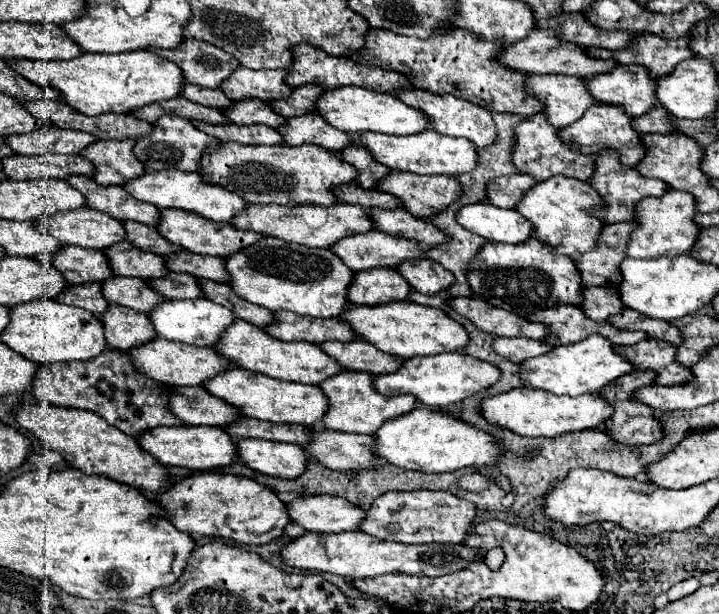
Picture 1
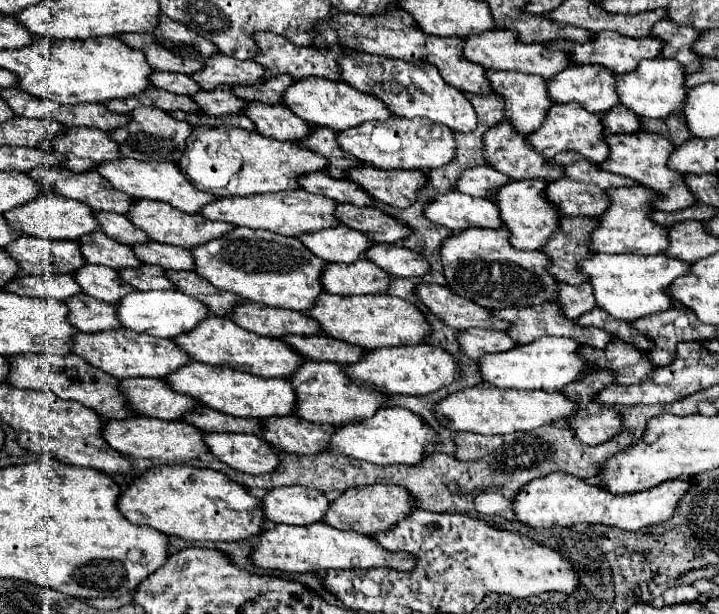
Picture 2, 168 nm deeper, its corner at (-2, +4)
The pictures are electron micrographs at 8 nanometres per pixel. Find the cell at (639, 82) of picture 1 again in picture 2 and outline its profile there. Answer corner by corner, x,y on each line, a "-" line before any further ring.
567,66
563,72
547,80
547,96
555,104
577,102
581,108
589,110
591,114
601,114
601,112
607,112
607,108
611,110
617,104
617,92
613,84
615,84
615,78
611,72
607,72
607,68
599,68
599,66
573,66
571,68

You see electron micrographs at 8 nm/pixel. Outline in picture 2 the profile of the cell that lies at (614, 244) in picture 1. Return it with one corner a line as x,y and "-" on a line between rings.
587,216
559,220
559,228
551,236
551,240
547,240
547,244
543,244
543,254
551,260
551,268
547,268
547,272
551,270
555,280
559,280
563,284
571,284
571,286
579,286
579,284
587,282
585,276
577,270
577,262
591,256
591,252
587,250
587,244
589,244
589,234
593,232
593,228
595,228
595,218
587,218

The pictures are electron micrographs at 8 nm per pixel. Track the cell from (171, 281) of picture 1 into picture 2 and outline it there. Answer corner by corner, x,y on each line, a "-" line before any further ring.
141,264
139,268
121,268
117,270
121,280
135,290
169,290
175,288
163,274
163,268

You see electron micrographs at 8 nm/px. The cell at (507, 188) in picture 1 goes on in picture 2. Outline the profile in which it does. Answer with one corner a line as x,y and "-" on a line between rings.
473,166
473,168
467,168
465,172
461,172
453,190
469,194
469,196
483,196
485,198
495,188
499,188
507,182
509,182
507,176
503,176
501,172
497,172
489,166

